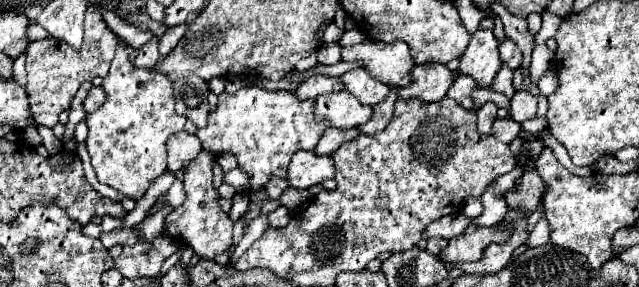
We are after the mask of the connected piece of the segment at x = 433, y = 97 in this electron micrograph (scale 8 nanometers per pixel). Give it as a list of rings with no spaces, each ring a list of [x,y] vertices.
[[[428,63],[412,69],[412,85],[400,89],[400,99],[420,97],[424,101],[440,101],[460,71],[450,71],[446,65]]]

